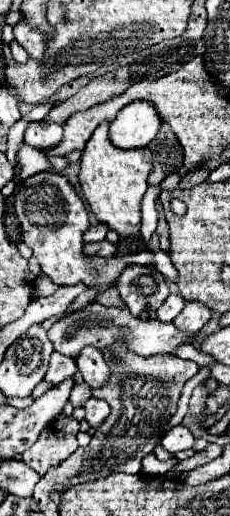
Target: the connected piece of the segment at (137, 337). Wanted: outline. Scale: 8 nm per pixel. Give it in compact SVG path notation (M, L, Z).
M89 303L83 311L63 317L49 329L47 335L49 335L49 341L53 343L55 351L69 355L69 357L75 357L87 345L105 349L105 347L109 347L109 343L115 343L117 339L123 339L125 345L141 357L149 357L149 355L157 355L157 353L175 355L179 345L195 341L193 333L183 333L173 323L161 323L157 319L137 319L129 313L127 307L123 307L123 309L121 307L101 307L97 303Z

